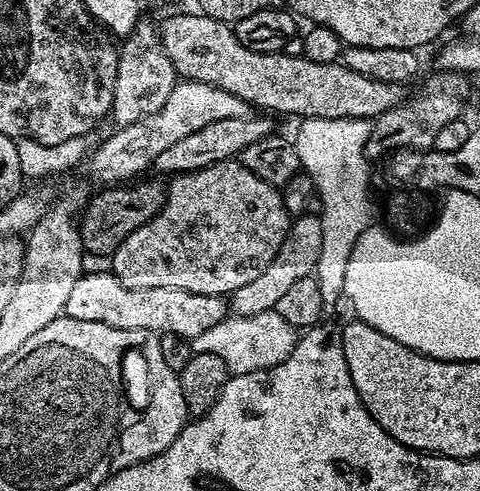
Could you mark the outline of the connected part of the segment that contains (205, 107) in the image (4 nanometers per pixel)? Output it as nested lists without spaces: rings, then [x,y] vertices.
[[[191,79],[179,81],[174,84],[168,101],[164,101],[159,111],[127,127],[118,127],[115,135],[108,136],[95,151],[93,148],[88,159],[90,175],[99,179],[102,185],[125,184],[146,173],[141,171],[151,170],[156,157],[160,157],[164,149],[176,145],[176,141],[188,137],[188,133],[196,133],[196,129],[204,129],[204,125],[212,125],[212,121],[225,121],[227,117],[247,117],[251,111],[249,103],[216,85]]]

